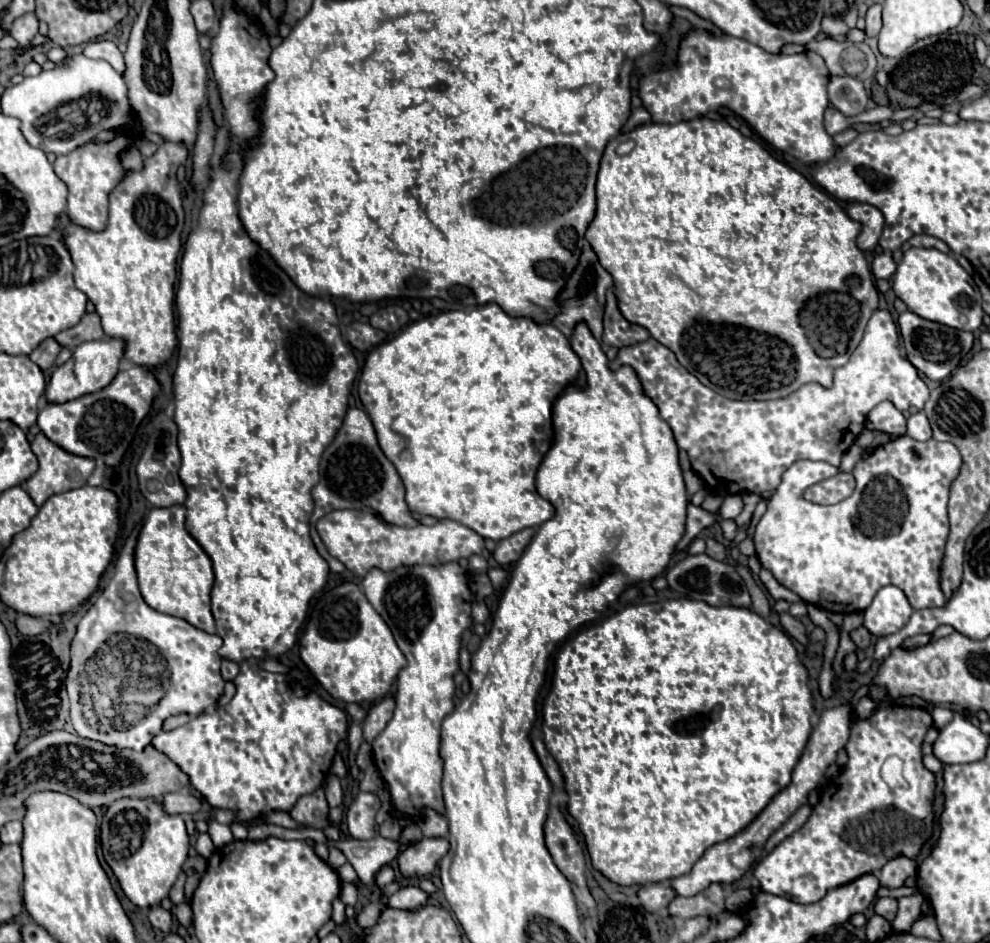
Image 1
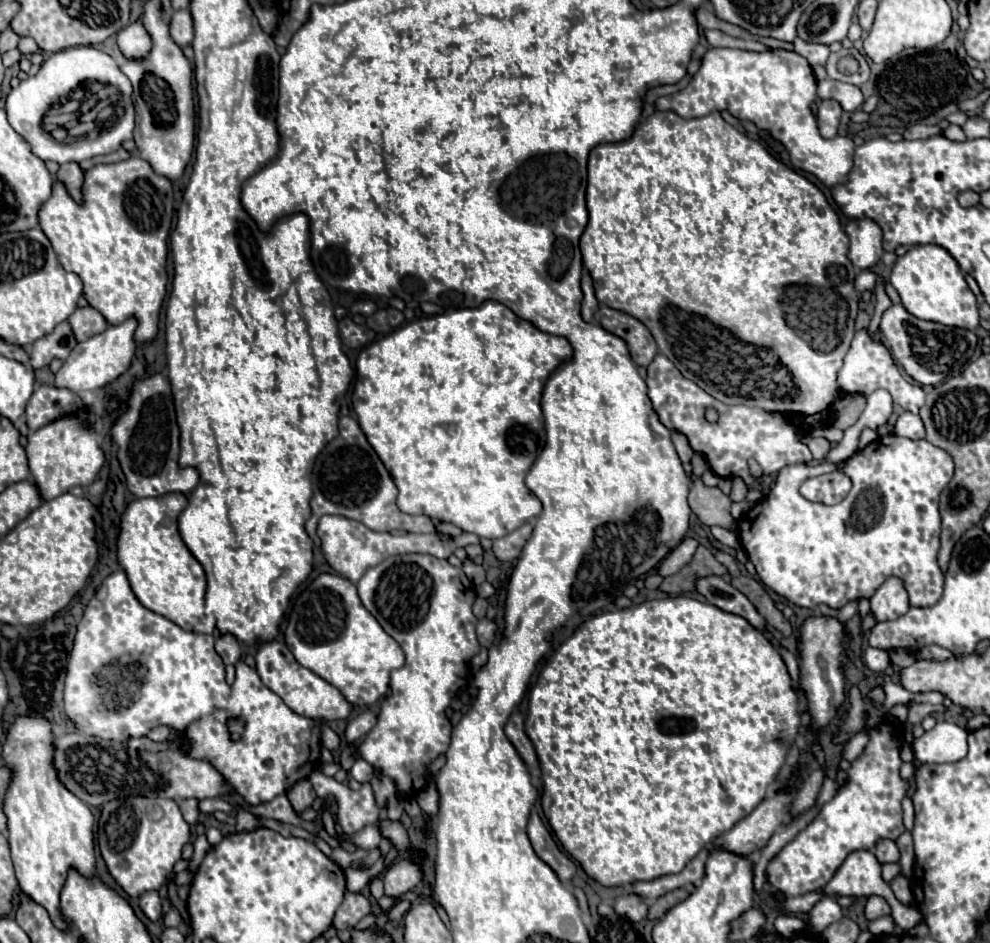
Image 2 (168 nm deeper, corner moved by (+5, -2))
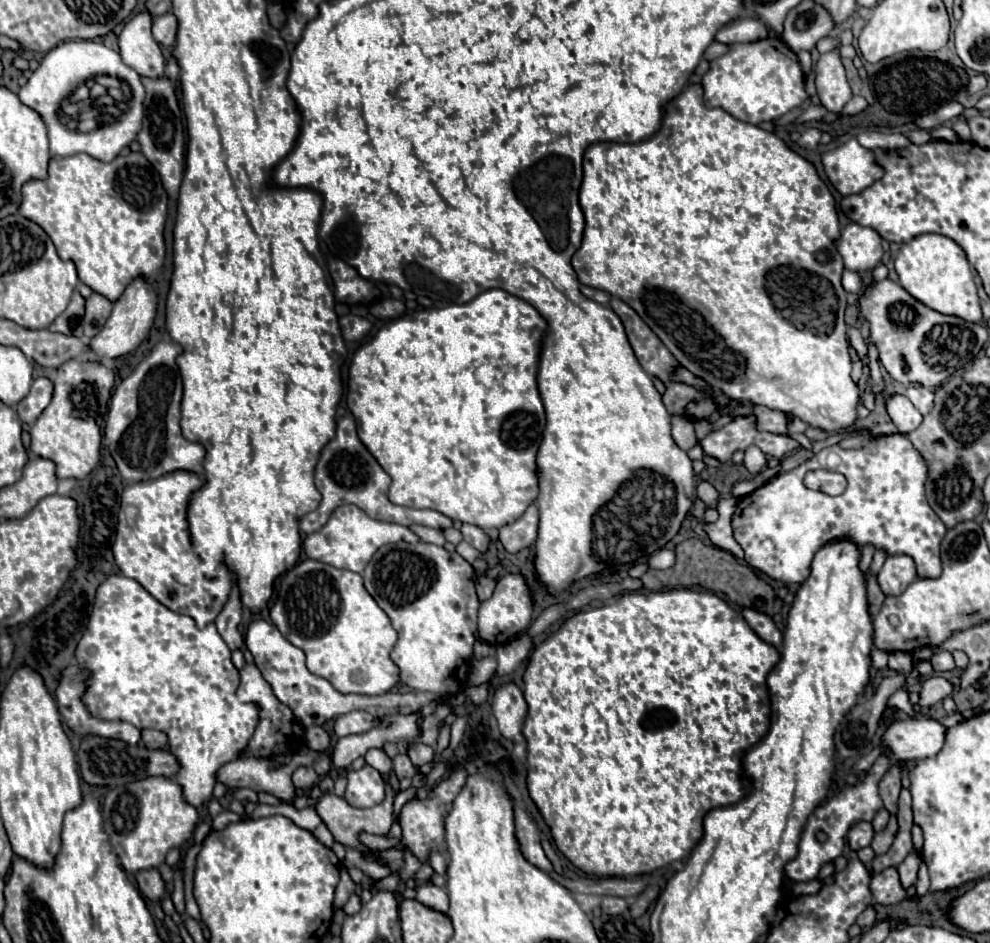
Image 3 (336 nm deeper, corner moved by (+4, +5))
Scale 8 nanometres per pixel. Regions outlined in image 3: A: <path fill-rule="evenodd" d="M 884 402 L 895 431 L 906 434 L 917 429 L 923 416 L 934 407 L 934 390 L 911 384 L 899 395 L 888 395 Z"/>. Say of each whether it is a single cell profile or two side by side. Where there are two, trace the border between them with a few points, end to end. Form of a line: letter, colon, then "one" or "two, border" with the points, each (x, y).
A: two, border (902, 391), (912, 404), (922, 416)

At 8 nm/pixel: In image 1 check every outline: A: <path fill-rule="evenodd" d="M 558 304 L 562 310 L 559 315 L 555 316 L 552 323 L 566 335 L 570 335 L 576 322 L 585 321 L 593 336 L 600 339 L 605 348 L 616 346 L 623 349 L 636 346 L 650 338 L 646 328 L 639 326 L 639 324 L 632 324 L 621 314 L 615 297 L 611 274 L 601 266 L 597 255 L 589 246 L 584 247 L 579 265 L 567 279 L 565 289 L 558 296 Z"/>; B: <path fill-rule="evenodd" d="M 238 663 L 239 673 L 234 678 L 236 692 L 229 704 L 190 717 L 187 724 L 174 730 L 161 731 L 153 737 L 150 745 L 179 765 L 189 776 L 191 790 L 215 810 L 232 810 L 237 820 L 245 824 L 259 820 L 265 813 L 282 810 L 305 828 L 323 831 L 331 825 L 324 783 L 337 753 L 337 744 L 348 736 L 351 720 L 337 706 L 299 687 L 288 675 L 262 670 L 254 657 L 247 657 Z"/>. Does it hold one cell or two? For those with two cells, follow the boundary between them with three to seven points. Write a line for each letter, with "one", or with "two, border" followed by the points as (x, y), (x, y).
A: two, border (612, 288), (605, 293), (602, 315), (603, 331), (600, 339)
B: two, border (323, 786), (302, 795), (288, 812)

